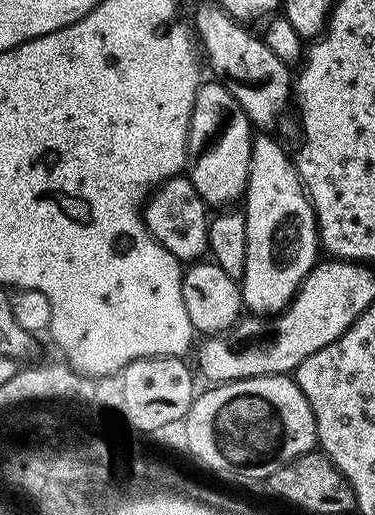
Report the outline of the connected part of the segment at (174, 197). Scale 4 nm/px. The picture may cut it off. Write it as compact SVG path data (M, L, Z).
M180 174L159 185L147 197L142 209L142 220L154 241L164 250L168 250L168 254L175 256L179 262L201 261L209 253L208 230L211 219L211 209L196 193L189 177Z

